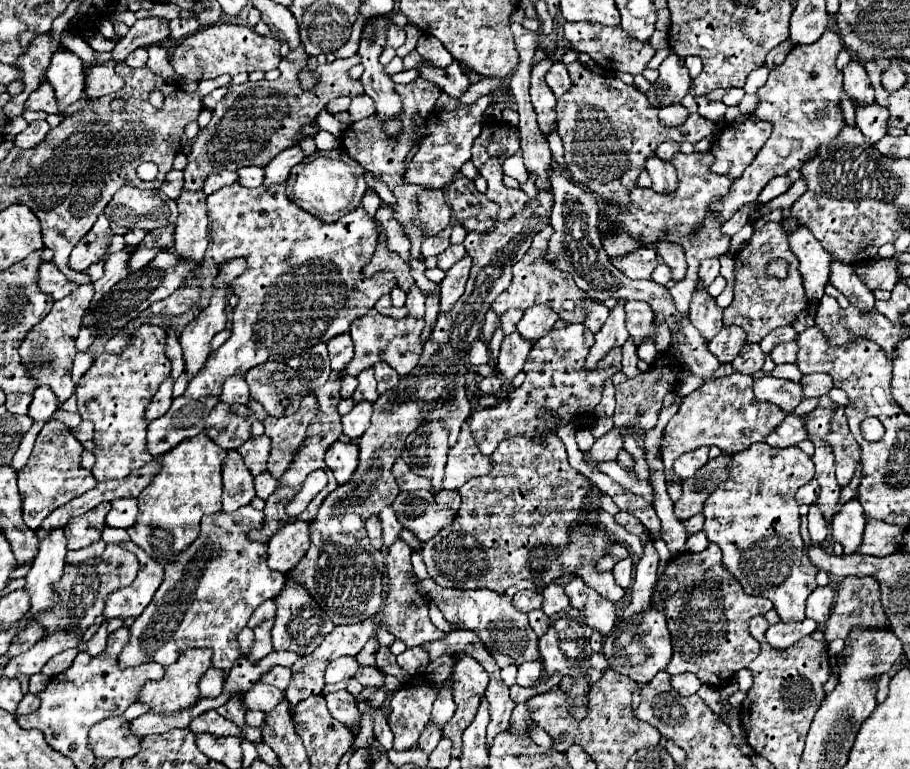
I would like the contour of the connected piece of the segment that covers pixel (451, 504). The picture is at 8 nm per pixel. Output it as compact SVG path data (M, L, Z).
M444 490L444 492L438 492L434 496L434 502L436 502L436 508L452 508L452 510L458 510L460 494L456 490Z

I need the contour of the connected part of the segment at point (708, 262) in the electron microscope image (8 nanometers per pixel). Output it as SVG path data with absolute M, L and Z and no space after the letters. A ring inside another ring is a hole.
M706 258L706 260L702 260L700 270L698 270L698 276L700 276L698 282L704 284L704 286L712 284L714 278L718 276L718 270L720 270L720 262L718 262L718 258Z

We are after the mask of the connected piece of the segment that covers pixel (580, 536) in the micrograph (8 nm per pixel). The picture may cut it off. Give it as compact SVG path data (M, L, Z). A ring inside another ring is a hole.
M582 524L580 528L572 530L570 534L570 540L568 540L568 546L560 548L560 550L550 550L550 548L544 548L544 546L538 546L536 550L532 550L532 572L540 572L540 584L542 586L548 586L548 582L554 582L558 578L564 578L564 576L580 576L590 588L594 588L600 596L612 600L612 602L618 602L622 600L624 596L624 588L620 588L612 576L612 572L598 572L596 565L600 558L607 554L609 546L612 546L616 540L612 540L610 534L606 534L604 530L596 530L592 528L590 524Z

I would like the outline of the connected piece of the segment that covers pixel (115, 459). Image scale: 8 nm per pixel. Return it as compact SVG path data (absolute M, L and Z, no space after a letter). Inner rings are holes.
M142 324L134 330L132 334L132 342L126 346L126 356L120 354L108 354L102 352L94 358L90 370L82 376L80 384L76 386L76 396L78 396L78 412L84 420L92 420L94 422L94 456L96 462L92 466L92 474L98 482L102 480L112 480L112 478L124 478L128 476L132 470L144 466L146 462L152 460L152 456L146 450L146 420L144 420L144 410L148 406L148 402L152 400L152 396L156 394L156 390L160 388L160 382L164 382L164 378L168 378L170 374L170 362L164 354L164 346L166 346L166 334L164 328L154 326L154 324Z

